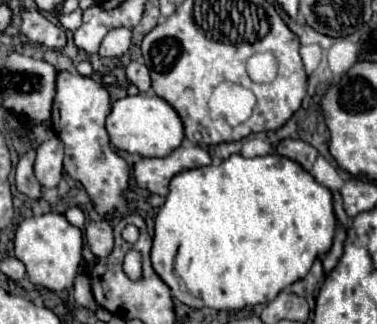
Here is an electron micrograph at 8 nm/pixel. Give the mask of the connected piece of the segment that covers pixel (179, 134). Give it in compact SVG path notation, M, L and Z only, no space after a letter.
M150 94L124 96L116 100L106 118L106 130L116 150L124 150L124 152L140 154L148 158L168 156L184 140L184 128L182 128L180 116L174 112L174 108L168 102Z

